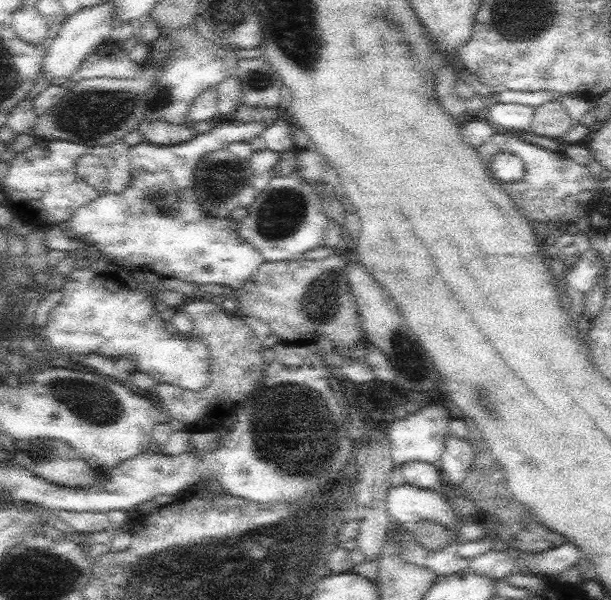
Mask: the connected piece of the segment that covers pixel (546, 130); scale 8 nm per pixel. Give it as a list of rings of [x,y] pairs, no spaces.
[[[548,99],[535,108],[530,132],[552,139],[561,139],[578,122],[570,117],[568,108],[557,99]]]

